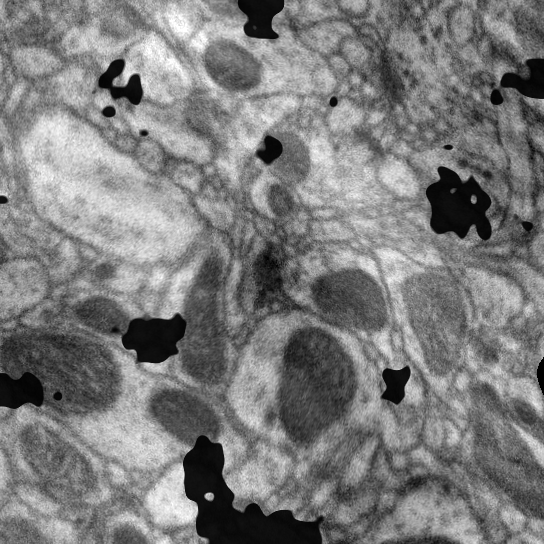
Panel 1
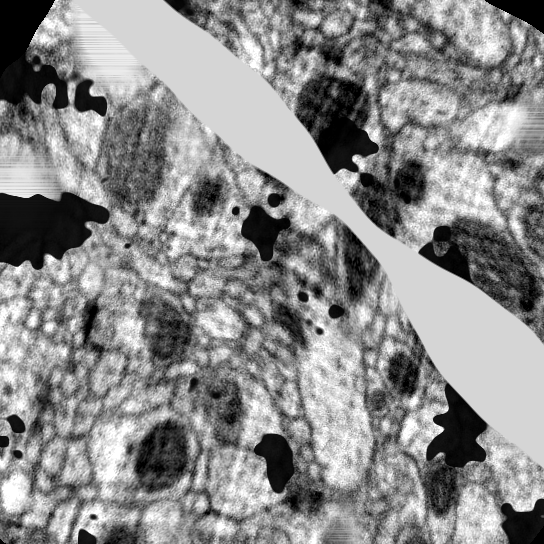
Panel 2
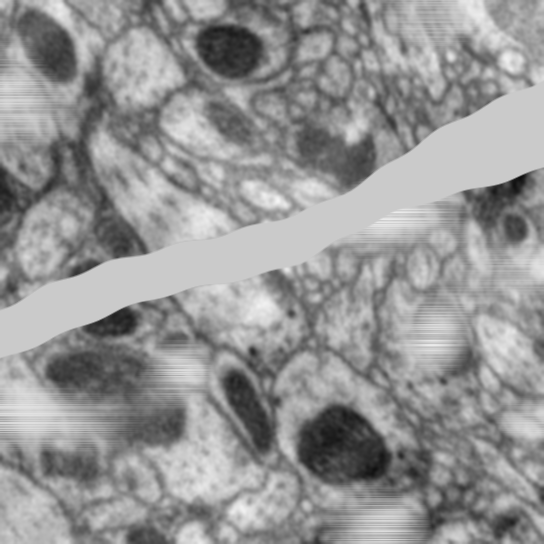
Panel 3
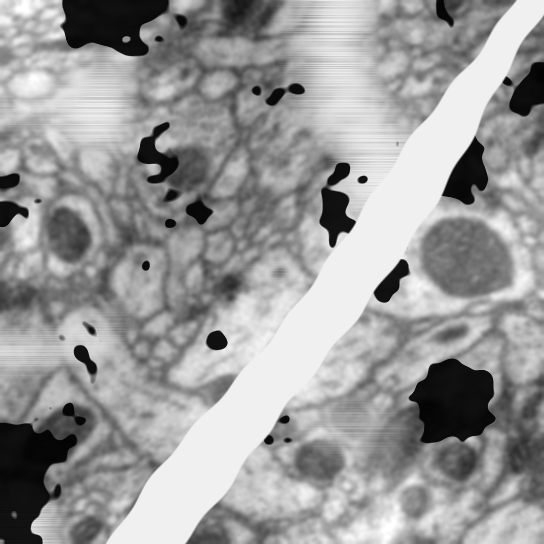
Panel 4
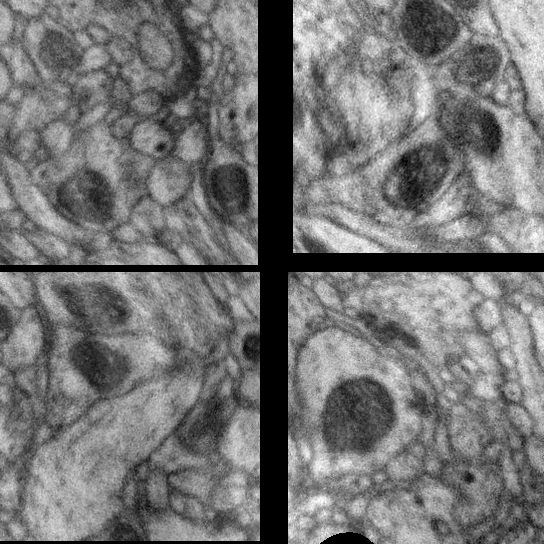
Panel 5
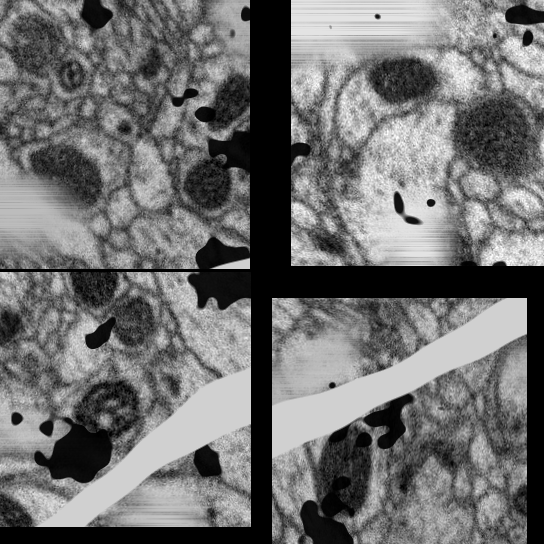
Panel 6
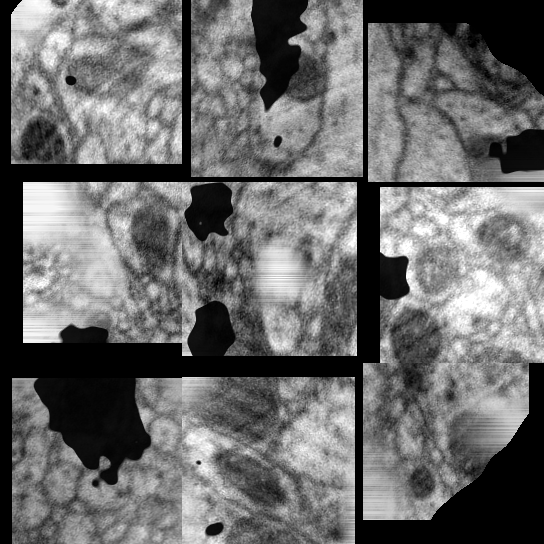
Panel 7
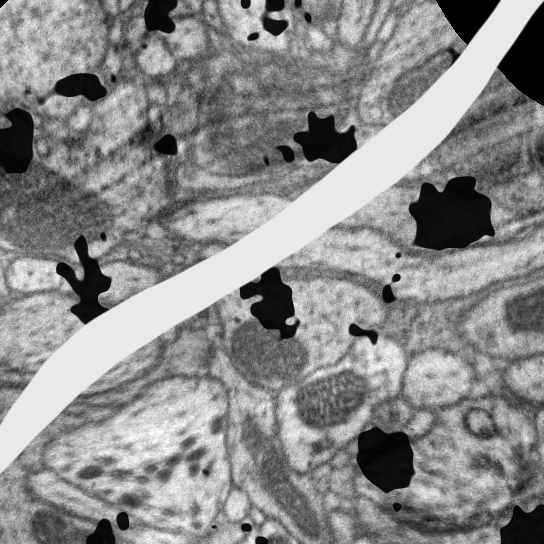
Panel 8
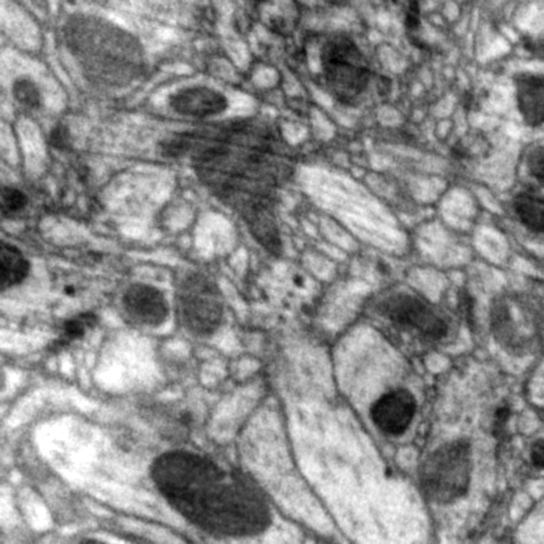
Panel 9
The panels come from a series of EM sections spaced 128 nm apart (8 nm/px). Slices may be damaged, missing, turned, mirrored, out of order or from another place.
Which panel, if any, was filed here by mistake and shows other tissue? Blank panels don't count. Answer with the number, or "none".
8

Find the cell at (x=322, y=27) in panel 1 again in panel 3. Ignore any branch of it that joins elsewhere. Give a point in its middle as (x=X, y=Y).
(x=310, y=13)

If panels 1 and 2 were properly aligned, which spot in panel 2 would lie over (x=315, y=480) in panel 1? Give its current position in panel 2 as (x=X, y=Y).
(x=360, y=63)

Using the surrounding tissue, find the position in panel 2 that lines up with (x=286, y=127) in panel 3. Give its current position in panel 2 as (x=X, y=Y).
(x=173, y=352)

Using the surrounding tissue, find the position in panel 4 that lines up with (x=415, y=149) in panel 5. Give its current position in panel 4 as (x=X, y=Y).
(x=426, y=460)

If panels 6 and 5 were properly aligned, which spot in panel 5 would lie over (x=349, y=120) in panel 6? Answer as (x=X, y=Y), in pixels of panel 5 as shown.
(x=67, y=399)

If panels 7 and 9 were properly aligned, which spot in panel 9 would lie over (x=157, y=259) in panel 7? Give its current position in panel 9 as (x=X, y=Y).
(x=370, y=180)

